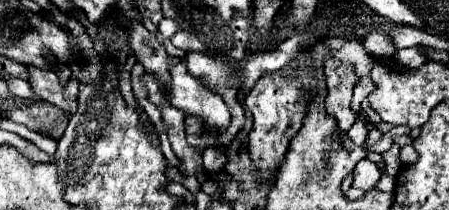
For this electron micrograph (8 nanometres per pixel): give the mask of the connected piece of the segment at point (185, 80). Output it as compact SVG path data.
M176 63L172 69L172 83L168 91L160 91L160 85L154 77L148 75L148 93L150 101L154 105L160 105L160 101L170 101L178 109L190 115L204 117L208 127L218 127L218 131L224 131L230 123L230 111L224 103L224 99L218 93L212 93L200 85L196 77L192 77L184 63Z

